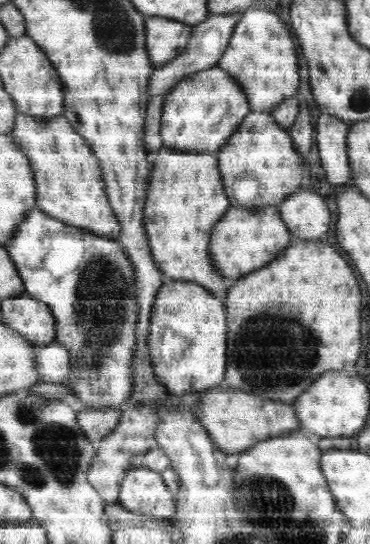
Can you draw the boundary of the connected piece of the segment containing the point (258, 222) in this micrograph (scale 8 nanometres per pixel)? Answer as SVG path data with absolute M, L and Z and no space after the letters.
M236 203L216 222L210 236L210 252L216 269L223 278L232 279L232 286L247 274L272 262L291 243L291 232L283 217L280 206L240 207Z

